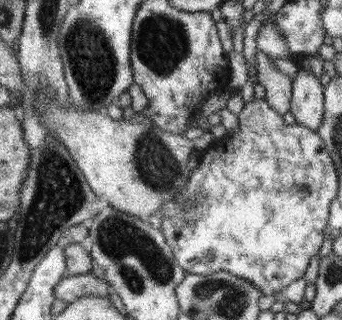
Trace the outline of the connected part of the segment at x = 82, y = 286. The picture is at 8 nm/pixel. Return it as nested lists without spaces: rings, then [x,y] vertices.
[[[91,272],[83,275],[68,276],[55,286],[55,298],[65,300],[68,303],[89,295],[108,298],[109,287],[111,285],[105,281],[105,278],[96,278]]]

